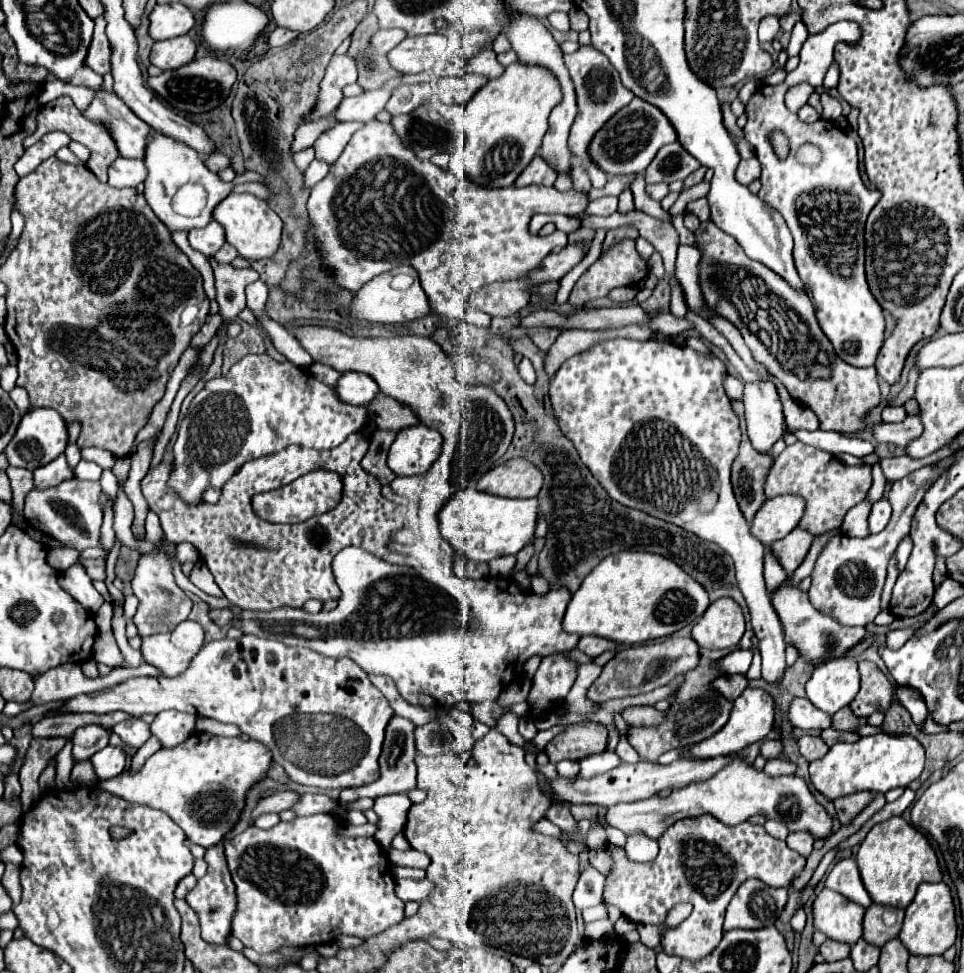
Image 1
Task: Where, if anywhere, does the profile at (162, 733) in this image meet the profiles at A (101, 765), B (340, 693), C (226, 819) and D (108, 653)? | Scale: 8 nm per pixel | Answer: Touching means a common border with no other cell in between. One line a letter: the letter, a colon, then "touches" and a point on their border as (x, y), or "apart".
A: apart
B: touches (178, 710)
C: touches (179, 742)
D: apart

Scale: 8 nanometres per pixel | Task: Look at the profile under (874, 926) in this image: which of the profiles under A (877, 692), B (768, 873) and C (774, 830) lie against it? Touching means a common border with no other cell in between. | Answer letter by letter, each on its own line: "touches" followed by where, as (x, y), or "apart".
A: apart
B: apart
C: apart

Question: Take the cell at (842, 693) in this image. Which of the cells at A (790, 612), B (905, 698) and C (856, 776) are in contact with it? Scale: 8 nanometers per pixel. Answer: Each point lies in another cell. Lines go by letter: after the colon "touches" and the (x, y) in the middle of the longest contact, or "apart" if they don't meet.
A: touches (830, 660)
B: apart
C: apart

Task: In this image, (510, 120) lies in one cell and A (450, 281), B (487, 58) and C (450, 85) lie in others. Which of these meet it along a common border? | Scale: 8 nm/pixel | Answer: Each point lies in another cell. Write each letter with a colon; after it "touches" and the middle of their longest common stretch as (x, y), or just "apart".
A: touches (489, 186)
B: touches (498, 76)
C: touches (478, 90)

